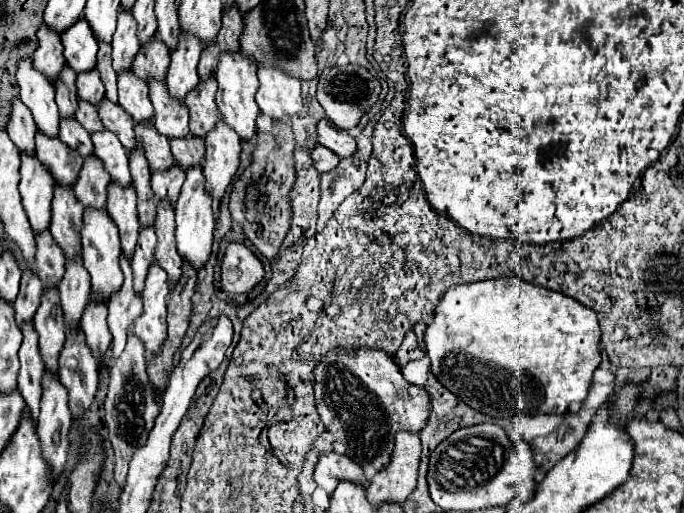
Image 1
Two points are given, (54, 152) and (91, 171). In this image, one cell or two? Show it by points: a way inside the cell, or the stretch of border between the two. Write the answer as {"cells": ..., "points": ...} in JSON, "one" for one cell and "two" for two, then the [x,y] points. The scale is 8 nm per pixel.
{"cells":"two","points":[[73,189],[73,187],[77,185],[77,181],[79,175],[81,174],[83,163],[86,160]]}

